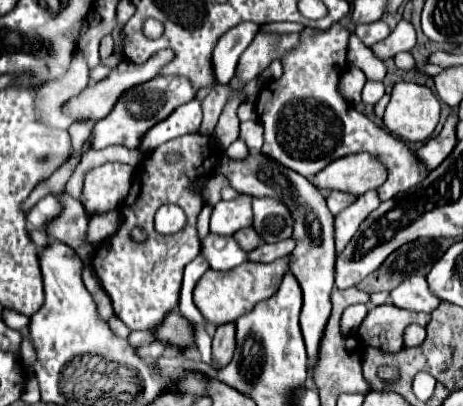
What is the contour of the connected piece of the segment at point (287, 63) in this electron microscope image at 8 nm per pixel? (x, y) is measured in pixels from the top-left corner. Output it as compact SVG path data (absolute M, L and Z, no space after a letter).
M333 24L321 34L313 32L313 28L305 28L301 32L299 48L281 60L283 76L269 82L257 98L255 110L265 128L263 154L309 178L337 158L355 152L373 152L389 170L387 182L377 188L379 200L385 202L397 192L421 182L427 172L415 158L415 152L389 132L377 128L367 116L357 112L339 96L337 82L347 66L347 40L349 30L341 24Z

